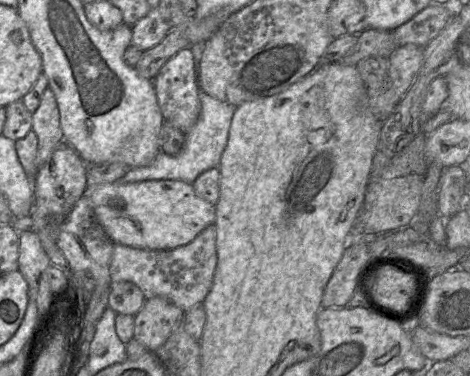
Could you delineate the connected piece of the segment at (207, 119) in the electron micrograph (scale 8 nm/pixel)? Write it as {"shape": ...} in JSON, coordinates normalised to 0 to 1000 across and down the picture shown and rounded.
{"shape":[[[417,162],[415,205],[428,271],[428,298],[415,332],[396,356],[389,402],[377,415],[362,415],[340,402],[317,439],[279,447],[264,471],[243,487],[272,489],[319,479],[385,479],[409,489],[417,473],[438,452],[464,444],[472,407],[483,383],[500,285],[487,274],[449,258],[428,237],[421,221],[421,170],[423,165]]]}

